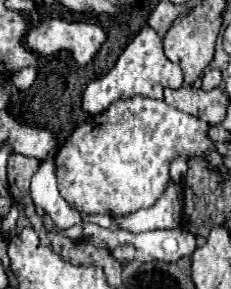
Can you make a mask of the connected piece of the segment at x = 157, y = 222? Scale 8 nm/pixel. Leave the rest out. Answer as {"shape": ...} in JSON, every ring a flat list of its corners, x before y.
{"shape":[[172,182,170,188,156,200,154,206,136,210,128,216,120,216,120,218,116,218,116,222,120,224,120,228,130,230,134,234,158,230,158,228,170,230,170,228,180,226,182,208,184,208,182,188,180,188,178,182]]}

